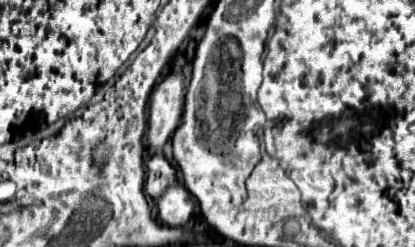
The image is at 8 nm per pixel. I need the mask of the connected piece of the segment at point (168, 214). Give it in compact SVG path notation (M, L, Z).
M171 186L157 200L157 208L159 208L161 224L175 228L175 226L187 224L187 220L193 214L195 200L193 200L193 196L183 186Z

